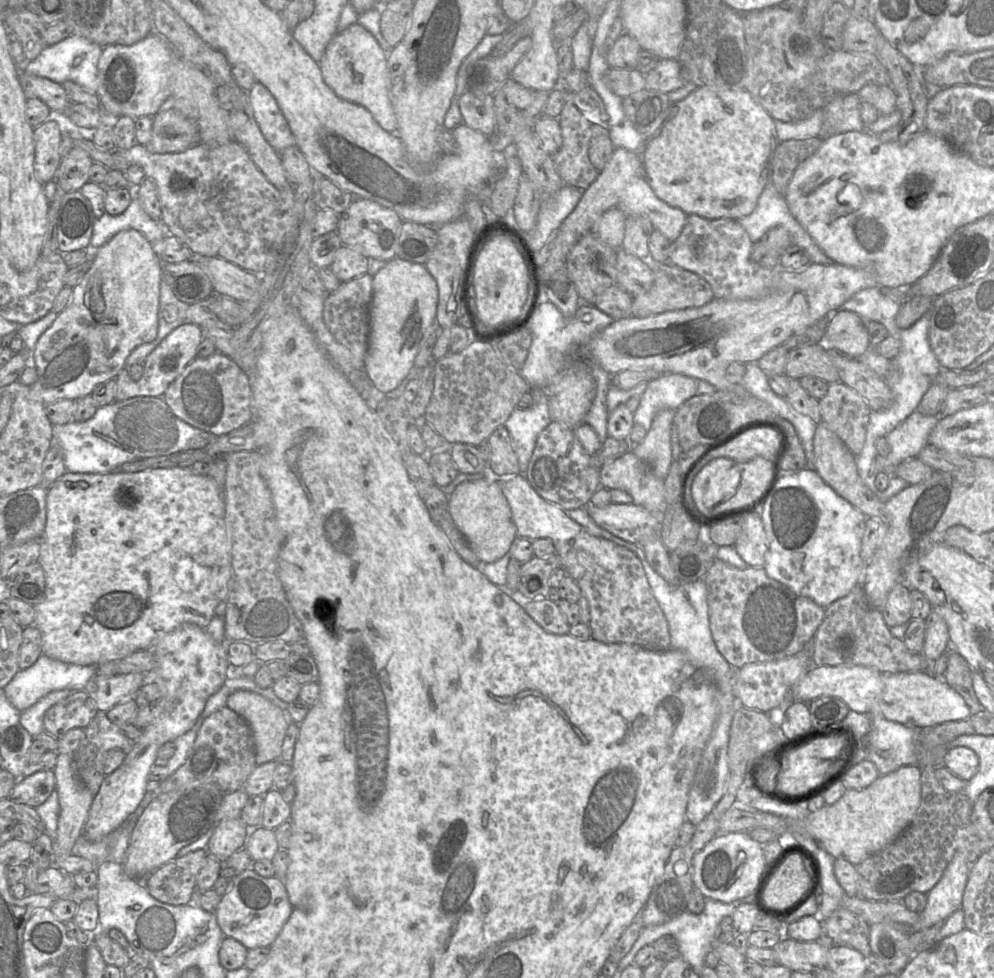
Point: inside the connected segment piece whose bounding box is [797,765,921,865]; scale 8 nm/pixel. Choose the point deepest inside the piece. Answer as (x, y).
(862, 822)

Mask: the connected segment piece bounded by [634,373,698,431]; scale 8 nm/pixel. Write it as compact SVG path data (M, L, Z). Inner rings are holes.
M667 373L649 381L634 412L634 423L649 431L659 410L677 410L683 403L697 395L697 380L682 374Z

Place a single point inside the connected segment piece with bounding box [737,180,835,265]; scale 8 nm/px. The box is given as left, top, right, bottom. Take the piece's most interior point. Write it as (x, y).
(771, 211)

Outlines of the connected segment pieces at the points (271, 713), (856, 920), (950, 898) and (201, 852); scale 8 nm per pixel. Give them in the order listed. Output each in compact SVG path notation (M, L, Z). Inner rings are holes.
M247 690L233 692L226 705L244 718L252 729L256 764L281 761L282 745L291 720L289 712Z
M839 907L831 916L822 920L823 932L825 932L834 942L834 945L851 947L860 952L864 957L870 955L869 945L869 925L858 915L844 907Z
M961 852L955 853L938 883L927 893L927 904L919 913L915 932L944 921L953 912L962 908L970 866Z
M199 849L165 863L144 879L148 892L162 903L190 903L193 901L197 875L207 856L206 849Z

